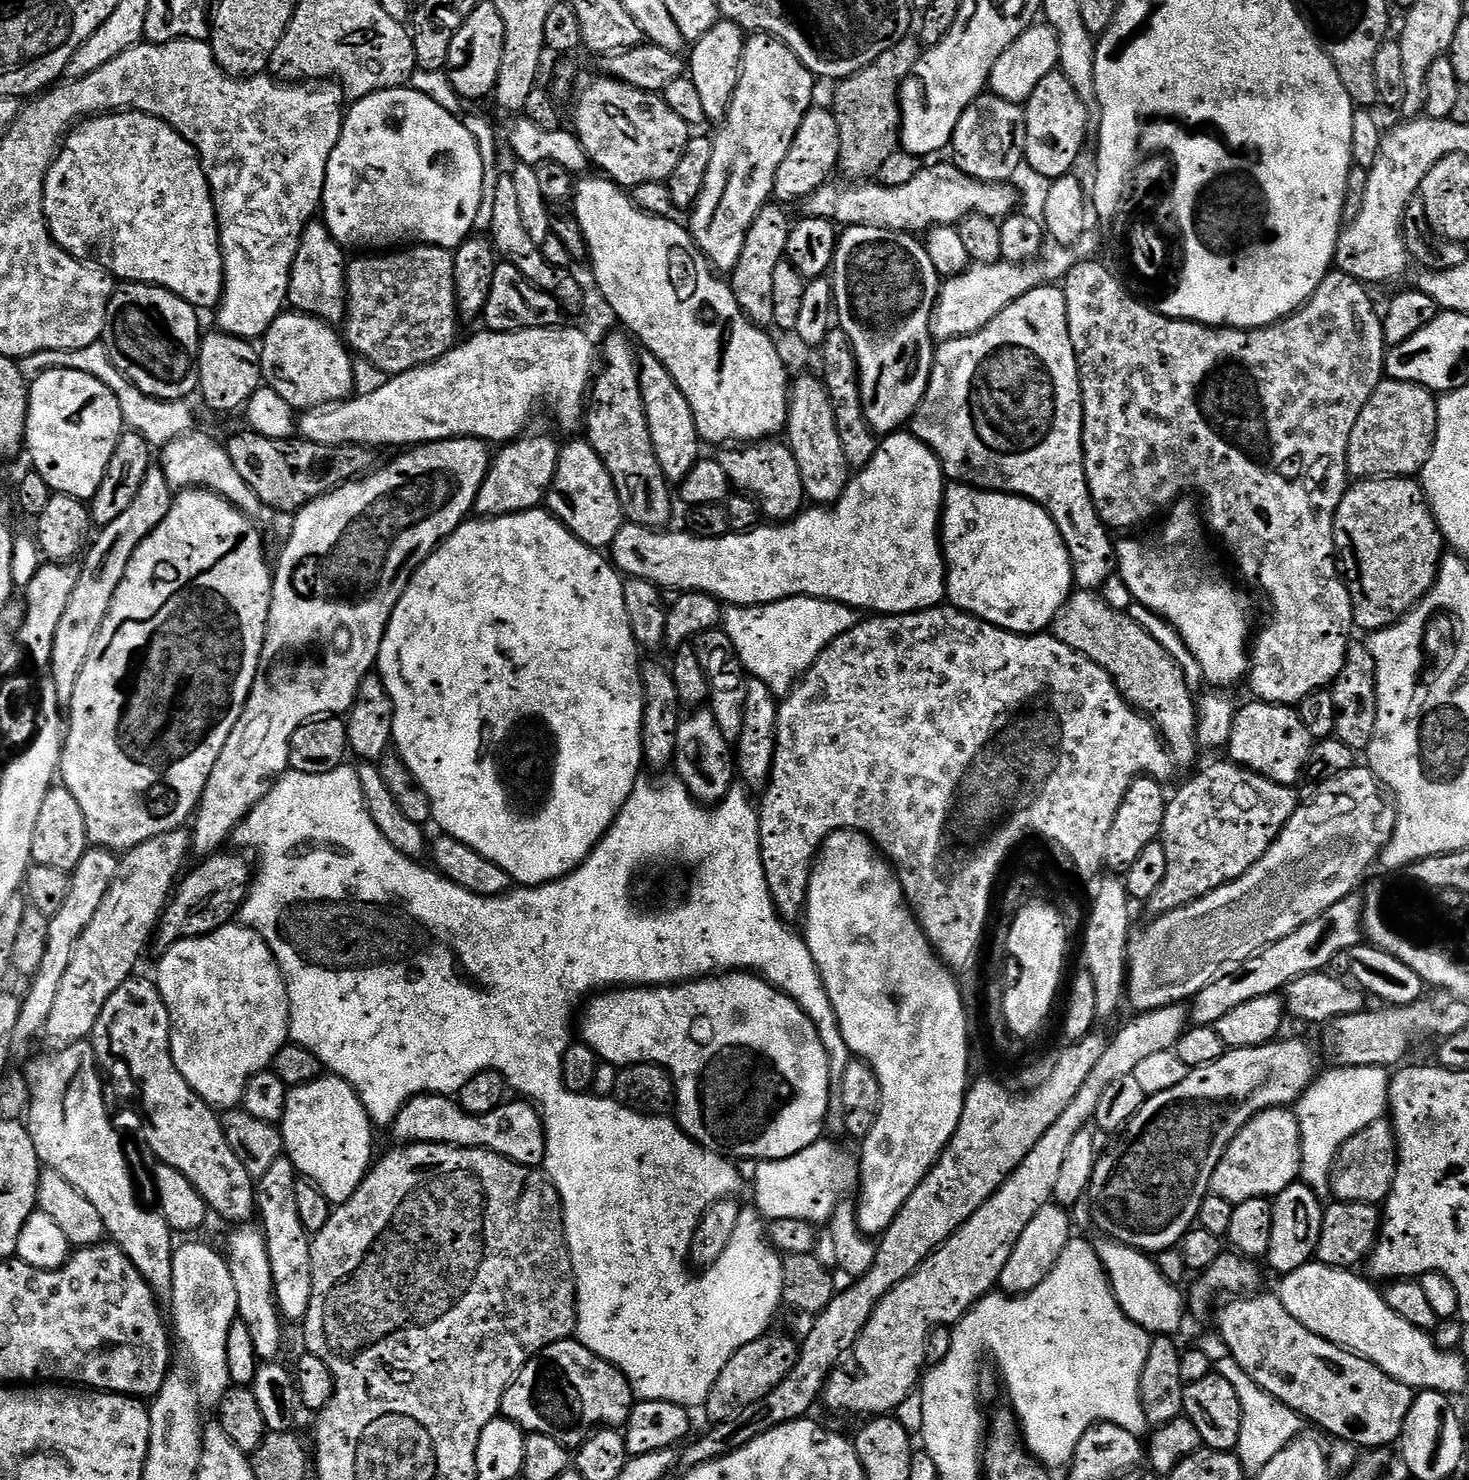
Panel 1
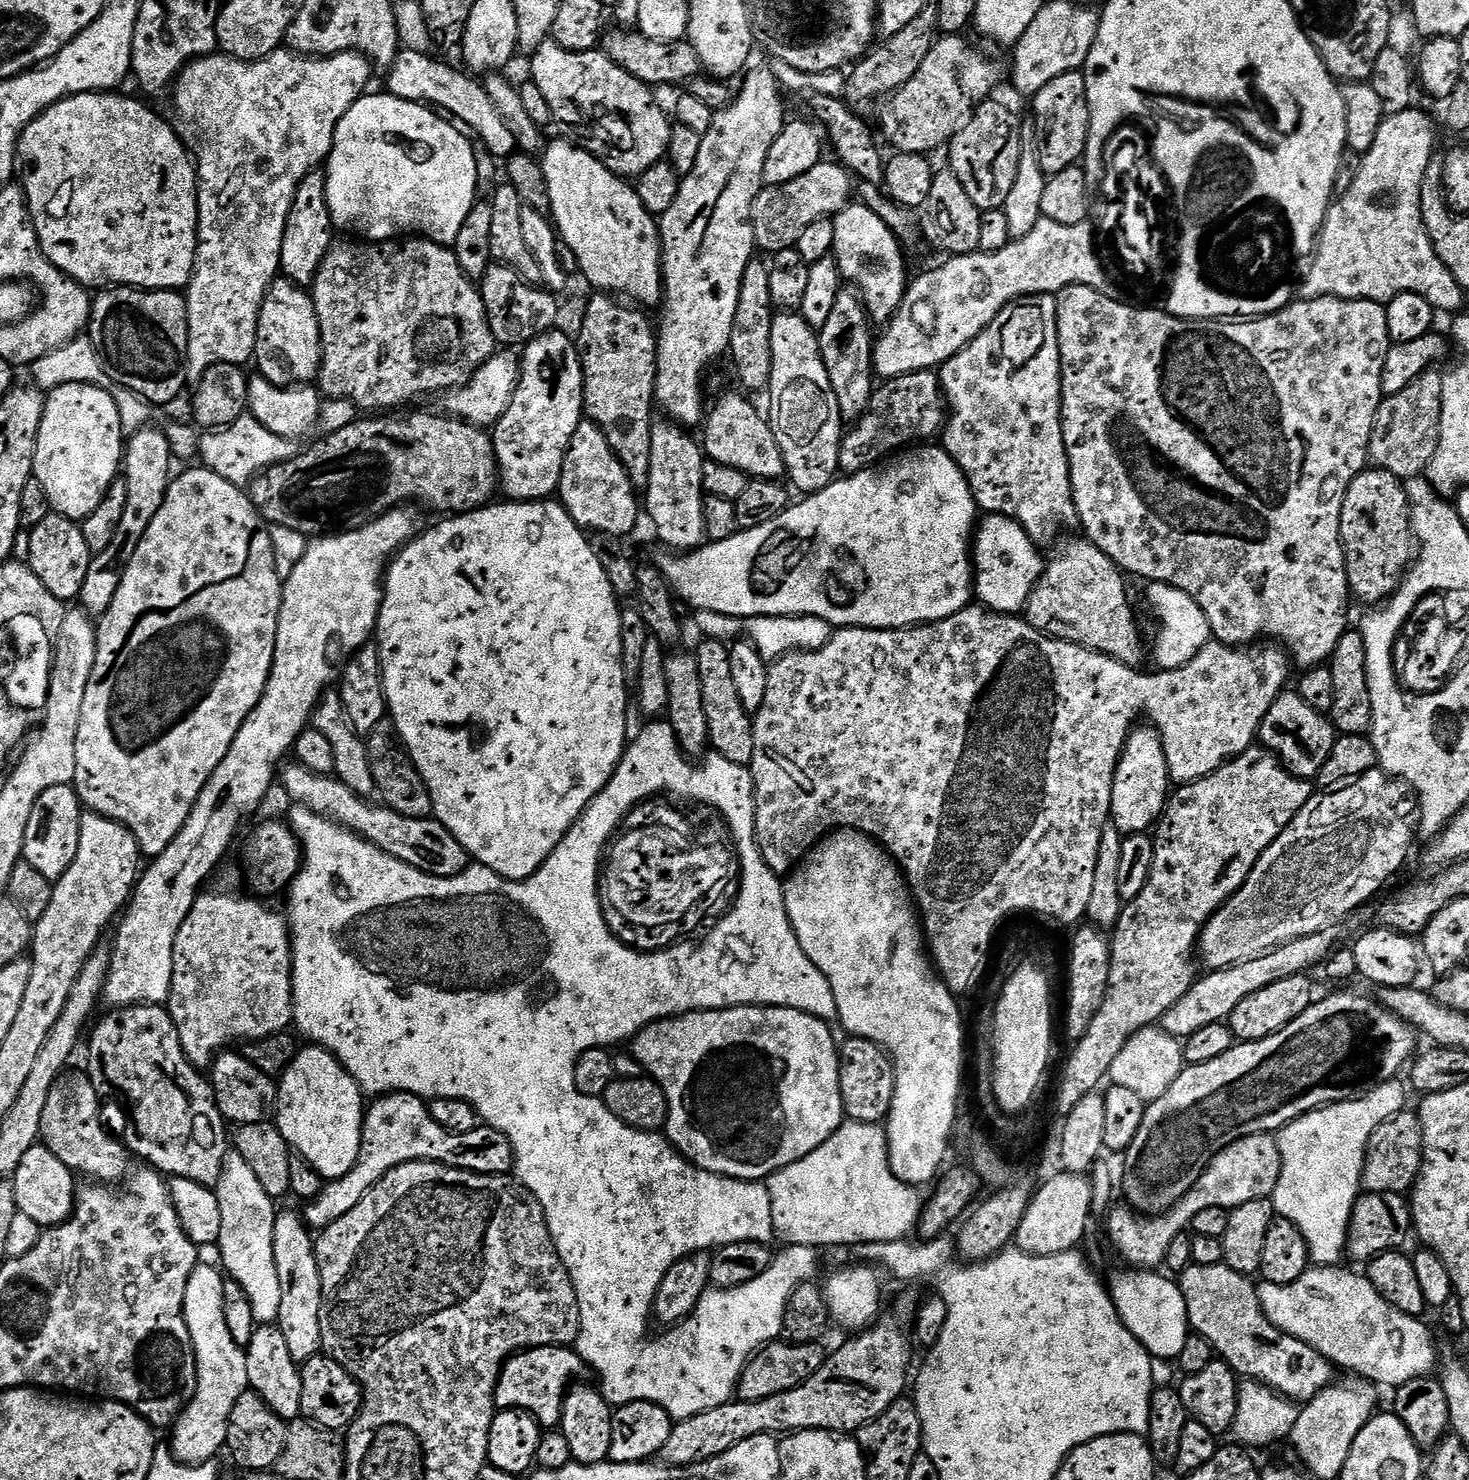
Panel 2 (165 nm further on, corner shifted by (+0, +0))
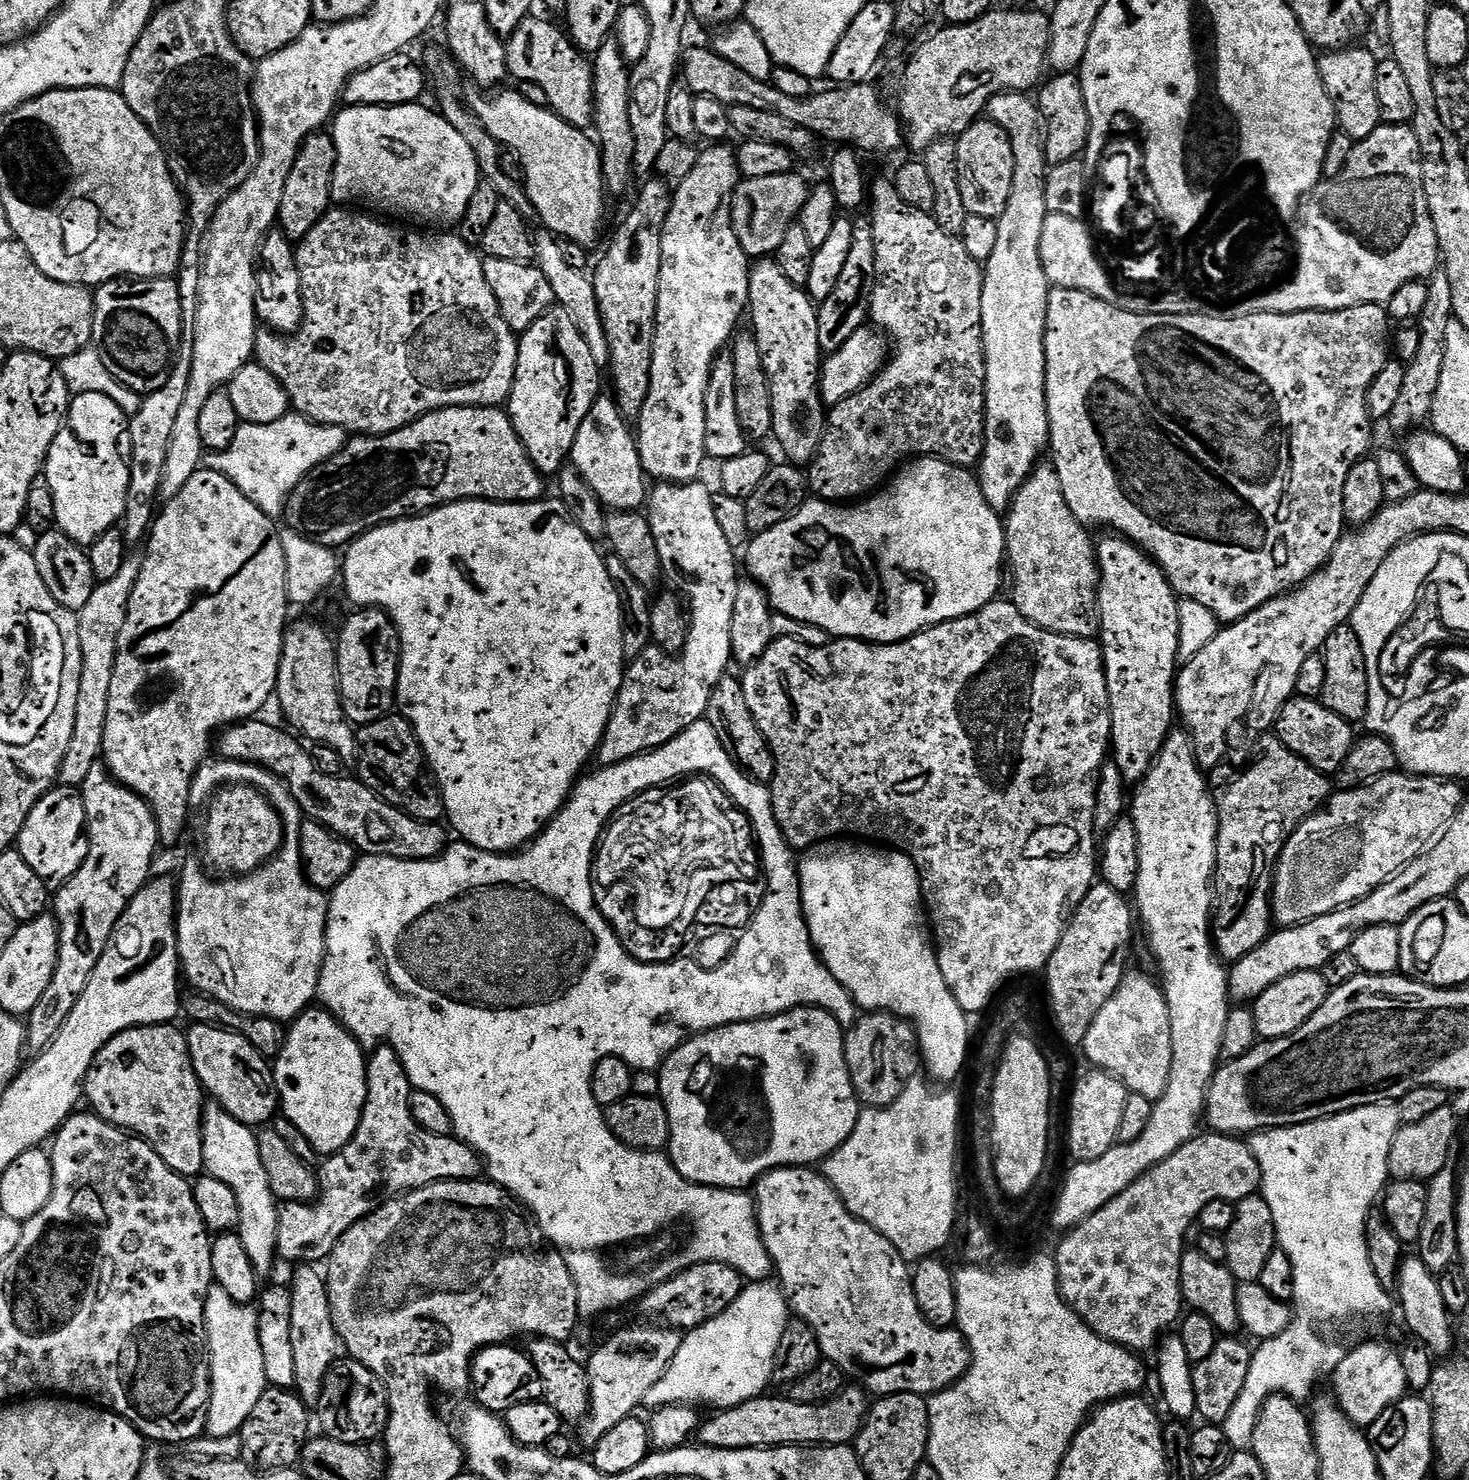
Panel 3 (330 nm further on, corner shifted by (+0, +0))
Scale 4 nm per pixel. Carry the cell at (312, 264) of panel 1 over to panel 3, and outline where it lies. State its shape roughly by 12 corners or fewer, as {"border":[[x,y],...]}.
{"border":[[307,136],[286,178],[279,231],[304,240],[333,203],[338,150]]}

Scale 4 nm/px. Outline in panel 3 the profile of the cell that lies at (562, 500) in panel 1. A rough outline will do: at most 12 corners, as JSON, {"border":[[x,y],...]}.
{"border":[[611,395],[582,418],[570,464],[605,509],[645,507],[650,488]]}

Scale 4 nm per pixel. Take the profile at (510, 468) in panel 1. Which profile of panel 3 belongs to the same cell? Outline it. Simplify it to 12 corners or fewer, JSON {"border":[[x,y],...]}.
{"border":[[570,314],[523,332],[506,411],[530,462],[569,463],[601,395]]}

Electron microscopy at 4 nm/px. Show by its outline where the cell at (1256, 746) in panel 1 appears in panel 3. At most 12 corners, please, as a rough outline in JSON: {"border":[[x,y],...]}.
{"border":[[1293,695],[1274,736],[1322,773],[1352,749],[1354,728],[1319,700]]}

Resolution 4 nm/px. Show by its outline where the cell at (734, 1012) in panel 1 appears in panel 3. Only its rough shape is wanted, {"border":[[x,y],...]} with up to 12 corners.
{"border":[[821,1008],[689,1035],[667,1155],[747,1189],[816,1166],[862,1105]]}

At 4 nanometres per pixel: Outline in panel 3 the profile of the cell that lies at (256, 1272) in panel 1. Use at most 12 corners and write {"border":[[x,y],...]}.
{"border":[[205,1107],[204,1172],[238,1198],[257,1277],[278,1264],[280,1209],[253,1129]]}

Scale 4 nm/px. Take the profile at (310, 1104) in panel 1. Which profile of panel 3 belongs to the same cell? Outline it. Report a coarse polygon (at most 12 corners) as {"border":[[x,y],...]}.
{"border":[[331,1012],[291,1021],[282,1115],[321,1157],[354,1138],[365,1049]]}

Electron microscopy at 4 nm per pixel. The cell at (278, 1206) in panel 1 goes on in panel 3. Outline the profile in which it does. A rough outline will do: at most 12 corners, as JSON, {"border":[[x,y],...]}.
{"border":[[295,1269],[290,1343],[295,1391],[309,1406],[342,1345],[325,1277]]}

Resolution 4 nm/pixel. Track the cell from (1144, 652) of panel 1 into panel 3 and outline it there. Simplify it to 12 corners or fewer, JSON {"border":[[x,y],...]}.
{"border":[[1056,469],[1004,525],[1010,599],[1038,628],[1092,638],[1100,568]]}

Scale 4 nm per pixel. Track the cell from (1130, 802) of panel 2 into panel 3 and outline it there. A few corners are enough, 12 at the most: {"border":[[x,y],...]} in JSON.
{"border":[[1119,534],[1095,545],[1110,756],[1125,785],[1174,724],[1180,600]]}

